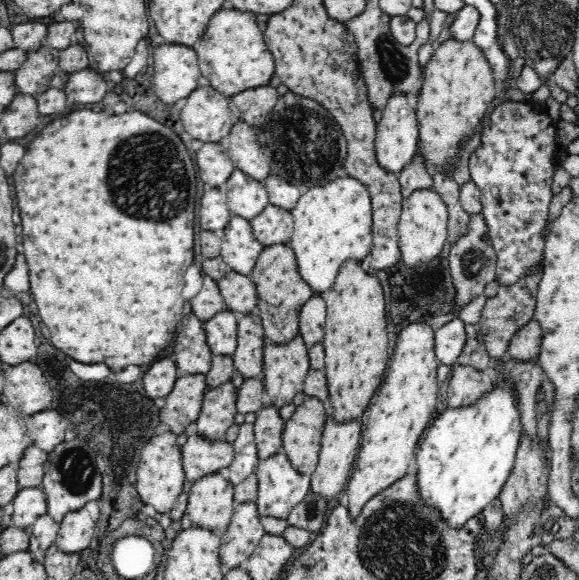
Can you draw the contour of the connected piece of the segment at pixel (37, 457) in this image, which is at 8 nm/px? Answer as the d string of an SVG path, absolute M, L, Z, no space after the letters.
M35 445L26 448L16 465L19 490L41 486L44 475L43 465L46 457L48 457L48 452Z

